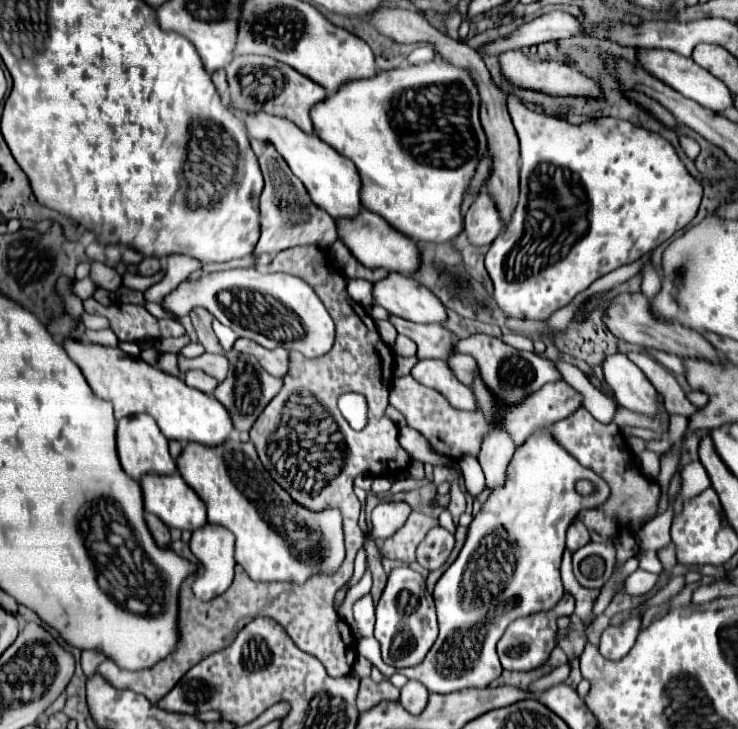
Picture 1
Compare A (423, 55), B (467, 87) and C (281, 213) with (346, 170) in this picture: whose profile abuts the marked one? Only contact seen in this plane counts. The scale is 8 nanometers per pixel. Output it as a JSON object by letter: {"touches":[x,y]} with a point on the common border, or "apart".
{"A":"apart","B":{"touches":[349,159]},"C":{"touches":[294,175]}}

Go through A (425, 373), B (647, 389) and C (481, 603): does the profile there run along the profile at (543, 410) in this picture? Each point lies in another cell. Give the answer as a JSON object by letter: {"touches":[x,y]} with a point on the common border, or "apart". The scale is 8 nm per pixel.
{"A":{"touches":[475,397]},"B":"apart","C":{"touches":[529,437]}}

